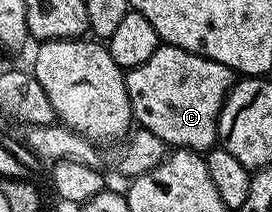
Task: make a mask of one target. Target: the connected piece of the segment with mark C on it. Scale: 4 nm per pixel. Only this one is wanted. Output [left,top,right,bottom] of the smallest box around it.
[125,43,236,154]

